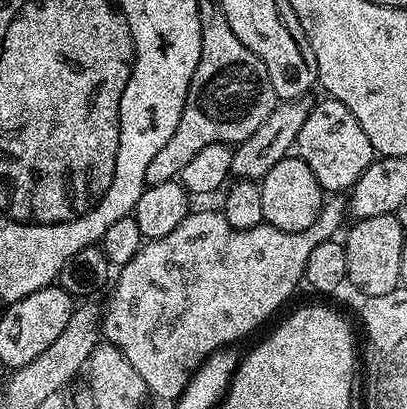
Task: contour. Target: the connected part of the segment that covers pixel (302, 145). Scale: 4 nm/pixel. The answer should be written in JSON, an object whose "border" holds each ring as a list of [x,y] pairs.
{"border":[[[324,99],[310,107],[307,122],[303,122],[303,130],[299,130],[295,152],[303,162],[307,162],[307,166],[311,166],[311,174],[315,174],[322,190],[341,194],[353,187],[363,170],[367,170],[369,163],[375,159],[375,153],[367,134],[363,134],[363,126],[355,122],[355,114],[351,114],[343,102]]]}

